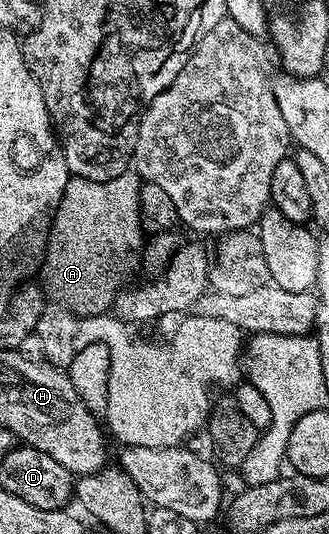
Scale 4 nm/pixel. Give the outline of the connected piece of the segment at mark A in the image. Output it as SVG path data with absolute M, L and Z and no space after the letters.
M129 172L109 182L95 182L85 178L69 177L66 192L52 219L52 233L48 235L48 253L42 263L43 285L57 303L70 310L104 310L113 305L122 287L129 281L128 273L137 269L142 258L142 237L140 238L140 188L139 174Z

